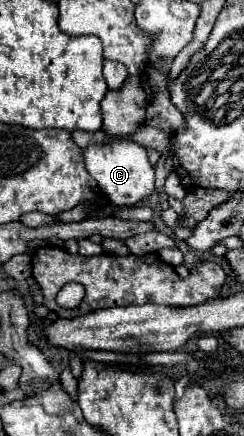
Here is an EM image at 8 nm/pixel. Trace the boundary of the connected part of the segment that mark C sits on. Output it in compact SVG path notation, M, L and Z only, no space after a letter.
M111 141L111 143L91 143L83 149L83 161L89 175L99 183L107 199L117 207L133 207L141 199L155 193L155 169L147 159L145 147L133 141Z

